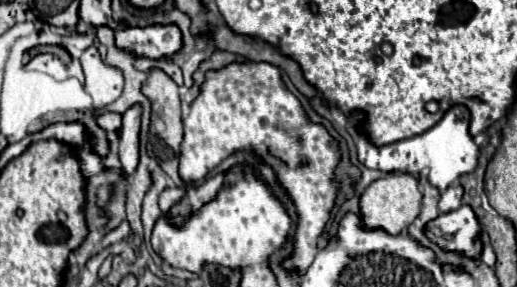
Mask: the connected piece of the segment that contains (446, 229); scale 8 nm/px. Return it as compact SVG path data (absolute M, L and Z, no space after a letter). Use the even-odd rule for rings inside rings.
M462 204L458 210L452 210L448 214L440 214L436 220L432 220L426 226L428 238L434 240L440 248L462 252L470 258L478 258L482 250L478 232L480 232L480 224L476 220L476 214L466 204Z

